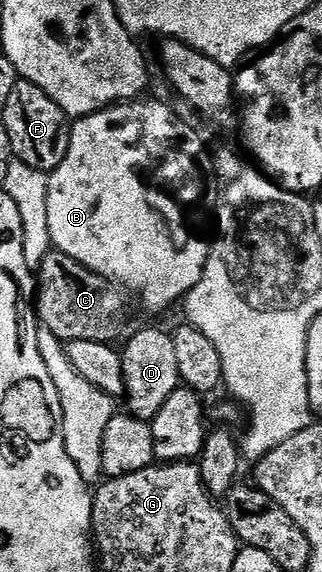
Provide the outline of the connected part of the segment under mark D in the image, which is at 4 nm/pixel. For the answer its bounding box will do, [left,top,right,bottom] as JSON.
[120,328,181,422]

